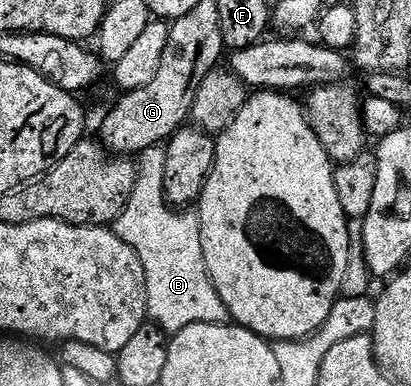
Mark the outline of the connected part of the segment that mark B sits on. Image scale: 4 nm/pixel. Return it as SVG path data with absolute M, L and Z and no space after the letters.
M155 146L141 153L137 165L136 186L112 230L140 258L146 279L146 310L149 319L163 332L173 334L184 326L231 323L230 312L224 306L210 272L204 262L202 228L198 217L190 210L175 210L164 194L165 147Z

